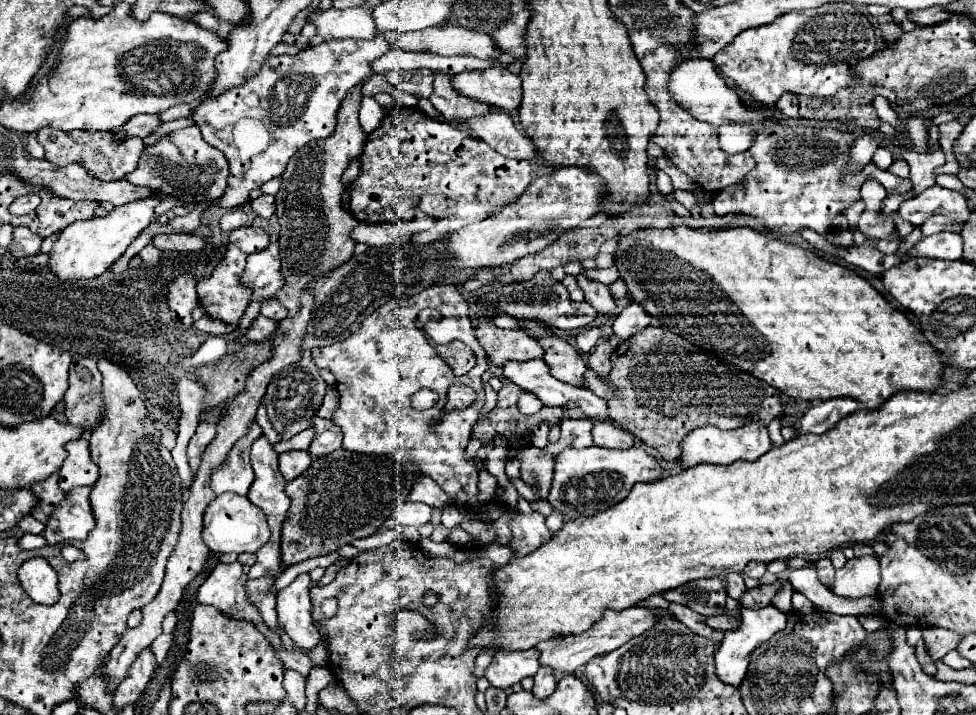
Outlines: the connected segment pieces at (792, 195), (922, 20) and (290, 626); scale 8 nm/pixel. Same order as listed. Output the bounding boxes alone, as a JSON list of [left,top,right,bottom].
[[713,119,911,237],[907,7,949,27],[277,573,321,651]]

